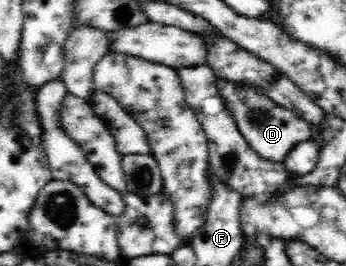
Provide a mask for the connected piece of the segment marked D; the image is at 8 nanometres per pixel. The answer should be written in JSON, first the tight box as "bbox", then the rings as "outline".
{"bbox":[215,77,313,162],"outline":[[[216,77],[215,84],[239,132],[262,158],[283,162],[295,145],[313,138],[313,130],[308,121],[302,119],[296,112],[277,104],[261,89],[221,77]]]}

